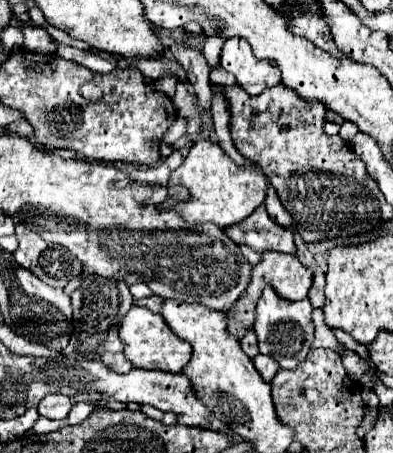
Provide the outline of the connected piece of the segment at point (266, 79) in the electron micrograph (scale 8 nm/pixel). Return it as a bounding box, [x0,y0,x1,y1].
[220,39,280,95]

